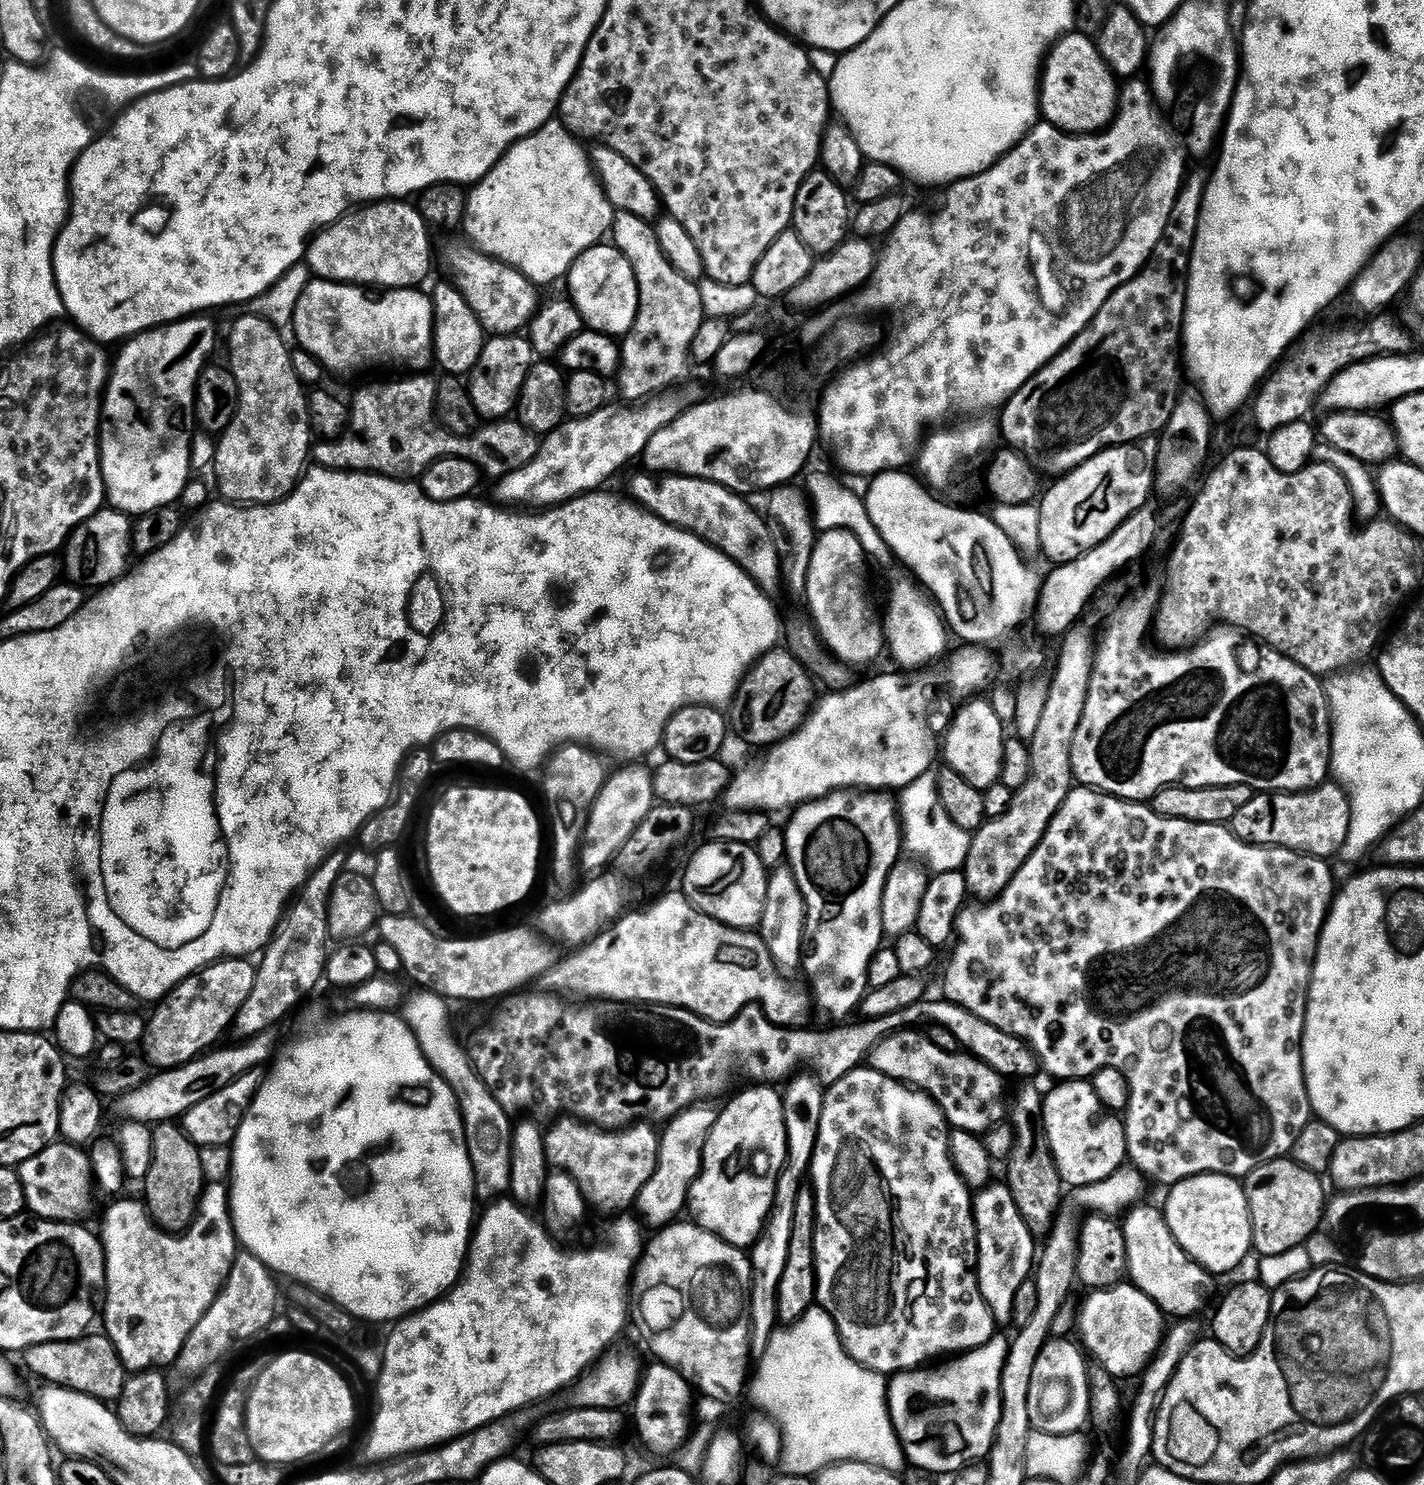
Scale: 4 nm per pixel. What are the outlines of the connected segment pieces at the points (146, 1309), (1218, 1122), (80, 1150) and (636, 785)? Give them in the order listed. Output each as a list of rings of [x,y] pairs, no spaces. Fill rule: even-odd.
[[[227,1183],[208,1184],[204,1189],[204,1194],[200,1198],[200,1206],[196,1213],[195,1220],[183,1234],[169,1234],[160,1231],[152,1218],[148,1214],[147,1207],[139,1199],[136,1200],[120,1200],[117,1204],[112,1204],[108,1208],[108,1213],[104,1216],[104,1232],[102,1231],[102,1247],[104,1249],[104,1288],[106,1291],[104,1296],[104,1328],[109,1340],[111,1340],[116,1353],[120,1355],[120,1361],[123,1362],[125,1369],[129,1373],[147,1372],[149,1370],[160,1370],[168,1364],[175,1365],[178,1354],[182,1350],[182,1346],[186,1342],[186,1338],[190,1338],[190,1334],[194,1330],[194,1326],[198,1326],[198,1322],[202,1322],[202,1318],[206,1314],[206,1310],[210,1310],[210,1306],[220,1297],[220,1291],[224,1288],[224,1283],[228,1281],[230,1270],[234,1266],[238,1255],[238,1241],[236,1231],[232,1225],[232,1213],[230,1211],[230,1188]]]
[[[1083,786],[1073,787],[1072,793],[1062,802],[1058,814],[1050,822],[1042,842],[1026,858],[1022,870],[1014,874],[1010,886],[1002,890],[1002,894],[995,900],[985,903],[978,912],[972,912],[969,916],[961,915],[958,920],[958,938],[960,945],[944,972],[943,999],[958,1007],[965,1008],[970,1014],[977,1015],[983,1022],[990,1023],[998,1030],[1006,1034],[1016,1035],[1022,1039],[1042,1061],[1045,1073],[1057,1076],[1057,1081],[1075,1080],[1077,1078],[1091,1078],[1098,1070],[1103,1068],[1116,1068],[1128,1079],[1128,1089],[1132,1092],[1130,1114],[1123,1117],[1124,1133],[1128,1139],[1128,1160],[1139,1168],[1147,1177],[1158,1180],[1165,1186],[1171,1186],[1182,1182],[1191,1176],[1205,1176],[1216,1172],[1220,1176],[1234,1176],[1243,1178],[1249,1172],[1256,1169],[1257,1164],[1265,1164],[1271,1160],[1279,1160],[1287,1157],[1292,1151],[1298,1134],[1313,1119],[1312,1103],[1308,1097],[1308,1087],[1304,1081],[1304,1019],[1308,1009],[1308,991],[1312,985],[1312,967],[1316,961],[1316,947],[1320,945],[1320,935],[1324,929],[1324,923],[1328,921],[1330,905],[1334,899],[1334,887],[1332,888],[1332,872],[1328,869],[1329,861],[1319,856],[1306,856],[1299,852],[1292,852],[1289,848],[1262,848],[1254,844],[1247,844],[1237,838],[1231,827],[1223,824],[1199,824],[1198,822],[1186,822],[1174,818],[1162,818],[1157,812],[1144,802],[1121,800],[1118,796],[1111,796],[1105,792],[1098,792],[1095,788]]]
[[[71,1142],[50,1143],[34,1154],[34,1158],[19,1165],[18,1171],[24,1187],[24,1202],[33,1217],[61,1222],[87,1221],[92,1212],[94,1173],[91,1155],[83,1147]]]
[[[632,762],[629,768],[620,768],[616,773],[605,779],[602,790],[594,802],[592,812],[588,816],[588,826],[584,830],[582,847],[578,853],[578,864],[588,874],[596,874],[599,868],[613,861],[620,847],[627,842],[630,834],[634,832],[644,820],[651,814],[657,803],[654,794],[654,782],[652,781],[653,769],[643,768],[643,763]]]

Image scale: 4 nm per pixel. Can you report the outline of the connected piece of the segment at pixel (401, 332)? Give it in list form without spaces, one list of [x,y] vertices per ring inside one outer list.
[[[312,278],[305,290],[302,292],[301,298],[298,299],[297,308],[294,310],[290,332],[296,335],[296,340],[303,351],[309,352],[320,365],[329,373],[337,372],[340,376],[348,376],[351,372],[364,372],[367,368],[400,368],[403,364],[409,364],[411,371],[416,374],[423,373],[424,368],[434,360],[432,351],[432,331],[434,330],[434,314],[432,313],[432,297],[427,291],[417,290],[416,288],[386,288],[383,290],[373,290],[368,286],[358,284],[345,284],[338,280],[322,280]]]

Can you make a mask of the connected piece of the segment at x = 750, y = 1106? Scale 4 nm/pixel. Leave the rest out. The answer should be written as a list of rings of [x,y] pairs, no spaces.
[[[748,1086],[744,1090],[741,1096],[733,1095],[724,1113],[721,1111],[716,1117],[716,1124],[704,1142],[700,1173],[688,1188],[686,1208],[689,1213],[692,1211],[691,1219],[706,1231],[735,1248],[748,1250],[764,1233],[768,1217],[772,1215],[776,1188],[781,1183],[784,1160],[788,1156],[788,1143],[783,1095],[772,1086]]]

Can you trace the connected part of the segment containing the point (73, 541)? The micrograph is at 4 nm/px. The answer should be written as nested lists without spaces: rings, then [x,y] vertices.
[[[111,506],[101,508],[68,535],[68,543],[62,549],[63,575],[88,590],[99,590],[120,580],[130,567],[128,556],[133,555],[132,526],[133,521],[125,513]]]

